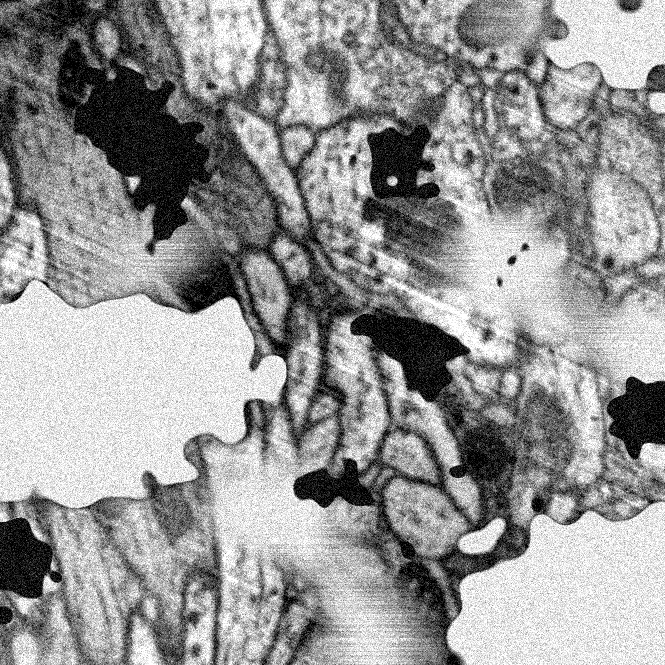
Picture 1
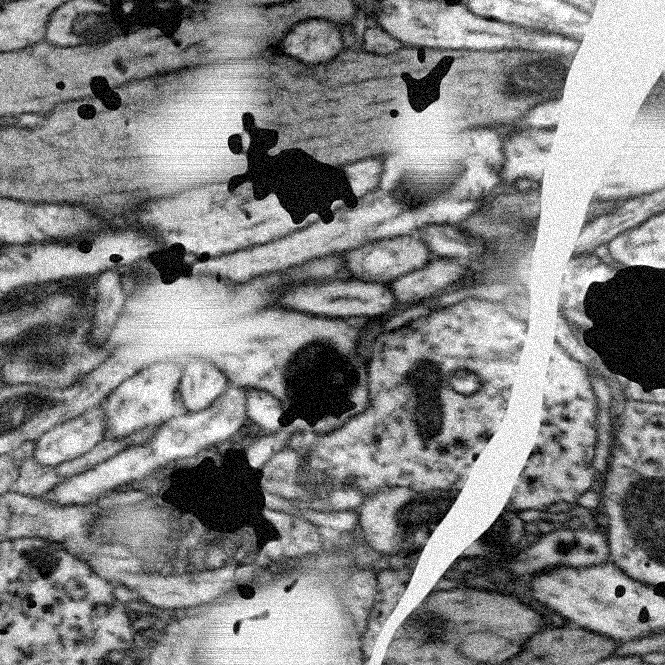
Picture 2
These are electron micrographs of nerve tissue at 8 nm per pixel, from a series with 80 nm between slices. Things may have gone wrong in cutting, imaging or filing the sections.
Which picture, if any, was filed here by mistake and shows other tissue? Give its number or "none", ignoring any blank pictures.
none

